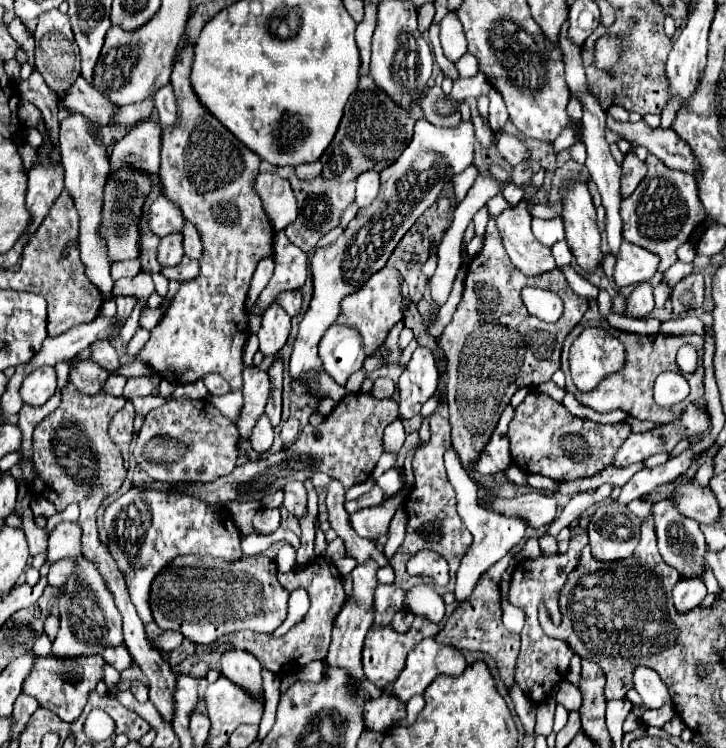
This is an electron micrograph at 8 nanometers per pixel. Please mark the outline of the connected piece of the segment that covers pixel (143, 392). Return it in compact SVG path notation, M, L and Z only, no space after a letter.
M150 376L146 378L130 378L124 388L124 396L130 400L132 396L150 396L154 390L154 382Z

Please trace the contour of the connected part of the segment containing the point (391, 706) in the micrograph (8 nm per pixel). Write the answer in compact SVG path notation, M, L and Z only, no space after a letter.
M384 690L382 698L366 702L364 716L366 716L368 730L386 732L386 730L392 730L400 720L406 718L406 704L402 704L400 700L396 702L396 698L390 698L388 692Z

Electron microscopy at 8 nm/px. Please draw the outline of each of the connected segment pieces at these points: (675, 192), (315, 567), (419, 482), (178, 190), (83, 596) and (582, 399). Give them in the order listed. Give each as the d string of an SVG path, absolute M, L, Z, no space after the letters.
M654 154L646 158L648 174L638 184L636 192L622 200L622 236L630 244L642 246L660 258L658 272L666 272L678 258L676 248L690 240L690 234L702 226L706 214L698 198L696 180L690 174L666 168Z
M316 556L306 566L294 568L286 574L278 574L278 582L288 592L292 592L296 588L304 588L308 592L310 610L308 610L306 618L300 624L296 624L294 628L290 628L280 638L274 638L270 634L256 634L250 630L240 630L236 634L224 634L210 650L218 650L218 646L222 646L222 644L232 644L236 650L240 648L244 652L254 654L260 660L260 664L276 676L298 672L302 666L310 664L312 660L324 660L328 654L328 646L330 646L330 628L332 628L334 618L338 616L338 612L346 600L340 572L336 570L336 566L330 560L326 560L326 556Z
M432 414L430 416L430 432L432 438L426 446L420 446L414 454L414 486L408 492L408 498L404 500L404 512L408 516L408 524L406 524L406 538L402 542L402 546L396 550L396 554L392 556L390 564L394 568L396 574L396 586L400 586L402 590L408 590L414 582L408 582L408 572L406 572L406 562L412 554L416 554L422 548L434 550L438 554L442 554L450 566L450 582L446 588L438 588L438 594L444 592L452 592L454 590L454 580L456 580L456 570L460 566L460 558L466 554L468 546L472 544L472 534L468 534L468 530L464 530L464 522L460 522L460 516L456 514L456 492L452 488L452 484L448 482L448 474L444 470L444 450L448 450L450 446L450 422L446 418L442 418L440 414Z
M186 46L180 54L180 62L176 62L172 70L170 84L174 86L176 100L178 100L178 122L174 126L168 126L162 132L158 176L164 184L164 196L176 202L184 218L188 218L196 226L204 242L204 254L200 256L200 274L194 280L180 282L180 288L172 298L164 318L150 332L150 340L144 346L144 350L138 354L138 358L148 362L162 378L170 380L172 384L186 380L192 374L196 374L196 380L200 380L204 374L216 372L230 384L232 390L240 390L242 370L244 370L242 350L250 336L246 298L248 298L250 280L258 260L272 254L274 232L264 214L262 202L252 188L254 178L258 176L260 158L252 150L248 150L240 140L232 138L232 134L224 126L220 126L220 122L212 114L208 114L206 108L198 102L190 86L190 66L194 58L192 52L194 48Z
M84 556L74 560L76 572L58 594L58 610L60 610L60 632L52 644L52 656L56 658L76 658L88 654L100 654L106 646L122 644L122 622L116 604L112 602L112 594L104 586L104 578L96 570L96 564Z
M578 324L566 338L564 342L564 350L562 350L562 372L566 374L566 392L570 392L580 404L596 410L596 412L612 412L612 410L624 410L626 414L638 418L638 420L650 420L650 422L656 422L656 424L668 424L668 422L674 422L676 418L680 418L680 414L684 414L686 406L688 404L698 404L698 406L706 406L706 400L704 400L704 366L700 364L696 374L686 374L686 380L690 384L690 396L680 402L680 404L674 404L670 408L662 408L654 402L652 398L652 386L654 386L654 380L660 372L664 370L672 370L672 372L678 372L678 364L676 364L676 352L682 344L696 344L696 350L698 350L698 356L700 356L700 362L702 362L702 356L704 356L704 336L662 336L662 334L652 334L652 336L640 336L640 334L630 334L630 332L622 332L620 334L620 340L626 348L626 364L624 368L620 370L620 374L612 374L608 376L606 380L600 382L598 388L594 388L592 392L580 392L570 374L568 374L568 348L570 344L574 342L574 338L584 330L586 326L584 324Z

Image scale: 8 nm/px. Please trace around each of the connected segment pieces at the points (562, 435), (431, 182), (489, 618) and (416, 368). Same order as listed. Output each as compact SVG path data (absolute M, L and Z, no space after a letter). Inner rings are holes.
M530 392L510 422L510 450L514 464L526 474L542 474L556 482L594 476L612 464L616 450L630 435L626 422L596 424L572 416L544 392ZM556 432L556 434L554 434Z
M418 120L414 126L414 138L408 144L408 150L386 170L380 172L380 192L376 200L360 210L356 218L348 224L344 234L330 246L318 248L310 262L312 272L312 300L300 322L300 330L290 356L290 374L304 380L308 394L322 392L328 398L340 402L346 396L346 390L338 386L320 366L318 342L324 332L340 314L340 302L348 294L356 292L364 282L378 270L382 270L402 240L410 226L436 202L442 192L444 182L450 182L452 174L462 172L474 160L474 126L472 122L460 122L458 126L444 128L434 126L428 120ZM360 232L360 244L358 244Z
M482 574L480 582L476 584L476 590L472 592L470 600L464 602L460 608L454 610L454 614L442 624L436 640L444 646L452 646L456 650L478 650L492 656L500 670L500 678L508 692L514 686L514 664L520 650L520 636L514 632L508 632L502 624L502 610L500 610L500 592L498 582L490 578L490 574Z
M416 348L412 360L398 380L400 390L400 406L398 420L408 420L420 414L420 408L428 398L434 396L438 386L438 370L430 350Z

